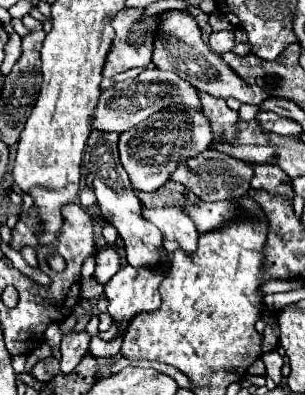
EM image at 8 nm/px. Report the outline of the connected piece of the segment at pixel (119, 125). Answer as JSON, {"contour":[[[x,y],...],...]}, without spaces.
{"contour":[[[146,68],[136,78],[128,78],[124,82],[116,82],[110,90],[104,90],[98,102],[98,108],[92,118],[92,128],[98,128],[102,132],[124,132],[128,128],[134,128],[154,112],[160,112],[162,108],[168,108],[172,104],[186,104],[188,108],[200,108],[200,96],[198,90],[188,84],[186,80],[178,78],[174,72],[164,72],[160,68]]]}

